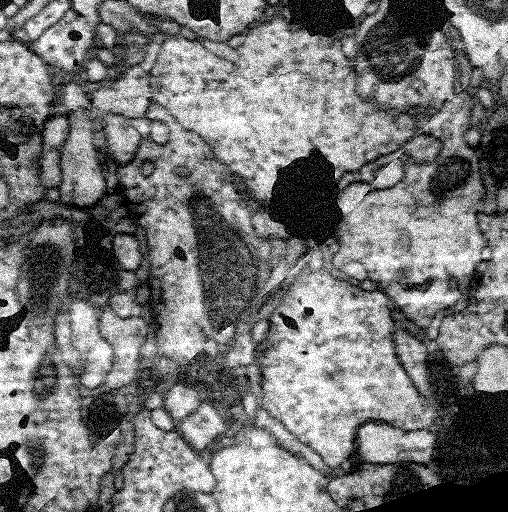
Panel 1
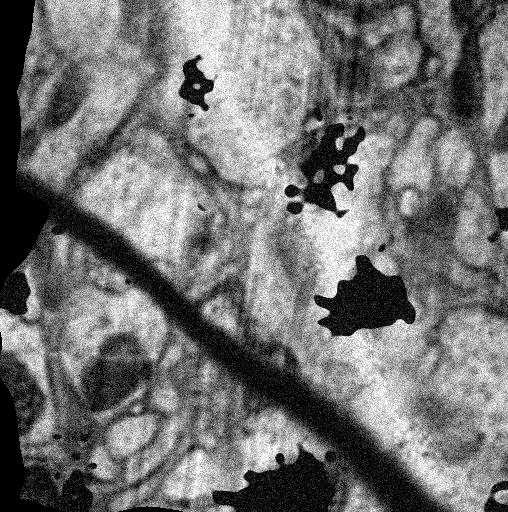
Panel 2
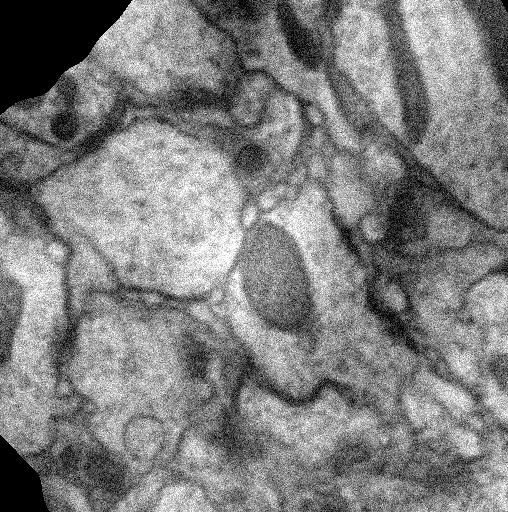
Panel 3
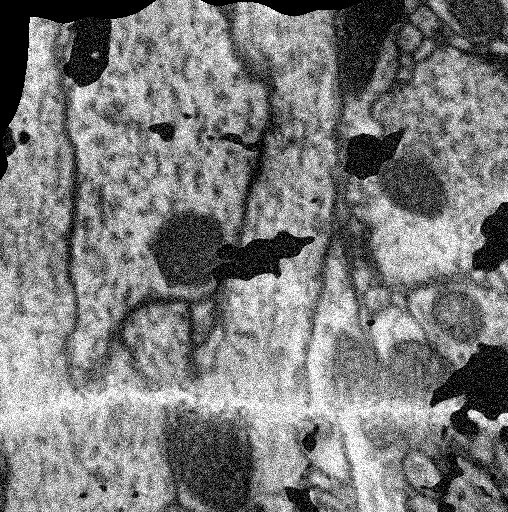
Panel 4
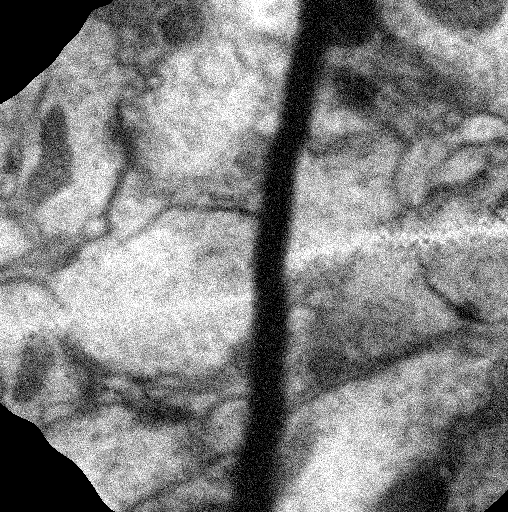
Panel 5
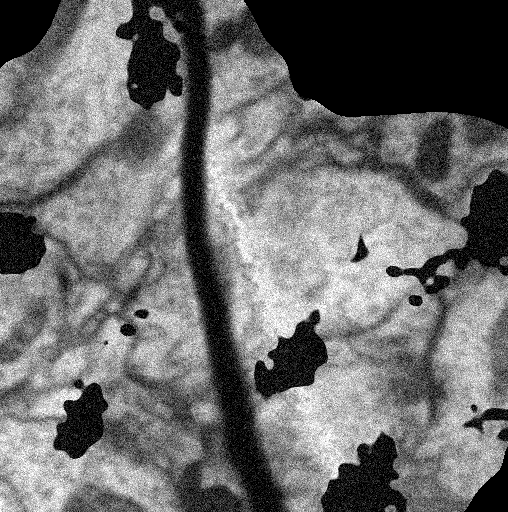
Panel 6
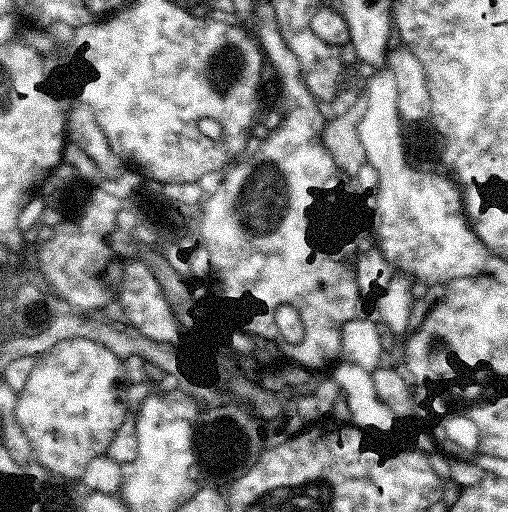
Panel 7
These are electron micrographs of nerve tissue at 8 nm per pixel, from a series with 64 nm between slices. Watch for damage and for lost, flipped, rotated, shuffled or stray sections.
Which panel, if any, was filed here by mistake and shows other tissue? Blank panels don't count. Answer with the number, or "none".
4

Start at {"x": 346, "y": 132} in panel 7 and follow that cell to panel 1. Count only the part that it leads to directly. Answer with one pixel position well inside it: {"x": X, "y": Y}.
{"x": 124, "y": 336}

